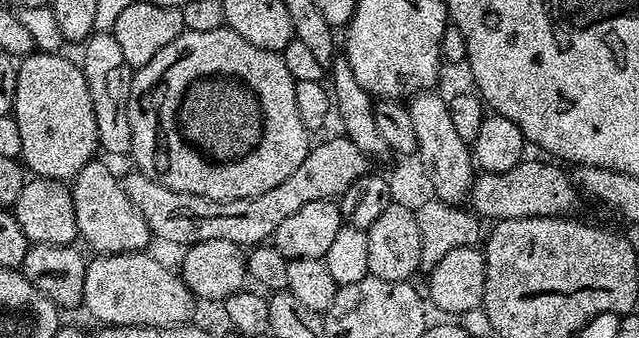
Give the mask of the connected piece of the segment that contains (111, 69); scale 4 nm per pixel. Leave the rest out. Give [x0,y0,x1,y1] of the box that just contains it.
[79,31,134,157]

